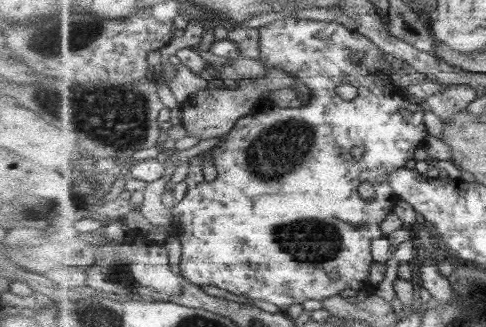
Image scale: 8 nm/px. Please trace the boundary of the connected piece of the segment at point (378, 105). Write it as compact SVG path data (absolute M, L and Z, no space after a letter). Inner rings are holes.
M279 16L276 21L262 25L257 28L259 33L259 51L260 59L267 71L268 68L276 68L283 70L292 76L296 76L300 82L310 89L311 97L308 103L299 107L277 107L268 103L261 103L252 113L245 115L237 126L230 131L218 145L212 147L208 151L199 154L191 159L188 173L184 179L189 186L188 193L182 201L175 203L173 210L173 219L180 222L180 230L182 234L179 239L182 245L182 254L179 267L181 274L196 285L214 285L224 291L229 291L236 295L243 295L250 299L260 299L273 303L278 308L284 310L294 303L304 303L306 299L323 300L338 294L351 294L354 291L370 290L374 285L370 281L370 268L375 262L372 253L372 242L375 239L384 238L384 232L380 225L386 221L386 217L393 212L398 199L392 185L390 185L390 174L392 172L406 167L408 157L414 159L414 151L425 143L428 137L428 129L424 125L424 107L420 103L410 103L402 99L403 91L394 83L395 71L386 61L378 59L378 55L384 53L378 48L373 40L368 39L366 35L358 33L355 29L348 29L340 23L332 21L318 21L297 19L293 17ZM356 53L366 53L368 56L359 59L358 63L354 63L352 59ZM349 83L358 89L358 96L354 101L346 101L336 93L338 85ZM400 109L406 109L412 112L409 118L404 117ZM362 147L364 149L362 157L354 159L352 149ZM207 159L214 169L217 171L217 177L212 181L204 179L203 160ZM362 183L370 183L375 190L373 201L366 201L360 197L358 187ZM330 273L338 273L339 277L332 279Z

